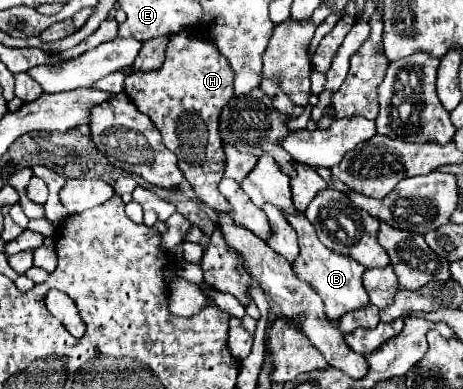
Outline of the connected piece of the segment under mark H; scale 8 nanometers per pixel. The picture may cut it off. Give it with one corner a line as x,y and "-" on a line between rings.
191,33
171,35
168,44
161,69
127,75
125,93
157,125
165,147
177,155
197,199
219,213
231,215
229,201
217,189
225,171
225,153
217,127
221,107
233,97
233,69
213,43
193,39

